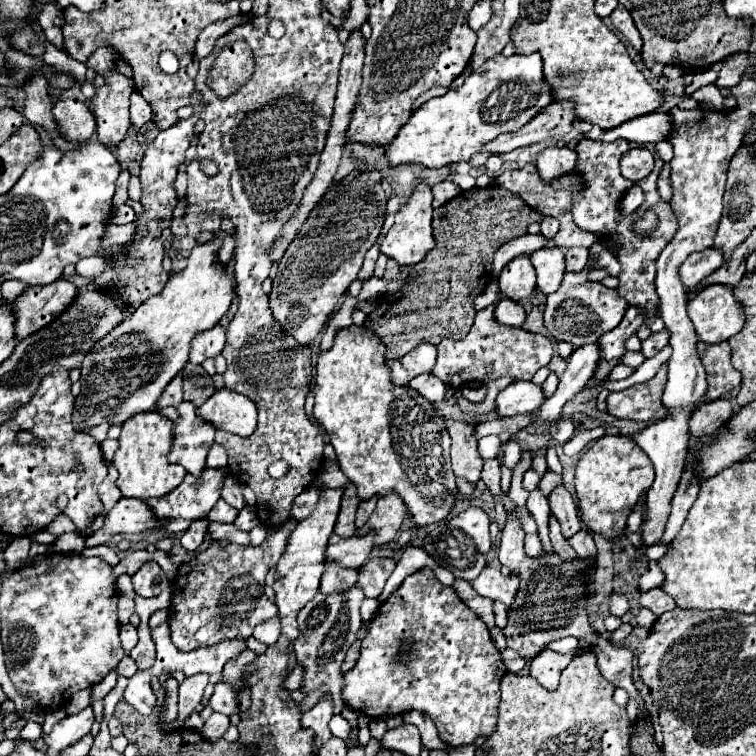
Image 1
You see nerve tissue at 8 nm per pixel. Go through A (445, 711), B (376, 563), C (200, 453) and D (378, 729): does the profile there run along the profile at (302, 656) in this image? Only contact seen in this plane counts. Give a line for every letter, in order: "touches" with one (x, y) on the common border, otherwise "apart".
A: touches (342, 690)
B: touches (362, 590)
C: apart
D: apart

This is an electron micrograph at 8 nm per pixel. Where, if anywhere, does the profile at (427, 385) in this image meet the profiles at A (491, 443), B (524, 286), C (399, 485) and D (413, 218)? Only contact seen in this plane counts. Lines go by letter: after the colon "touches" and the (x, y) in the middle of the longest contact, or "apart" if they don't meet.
A: apart
B: apart
C: touches (420, 394)
D: apart

